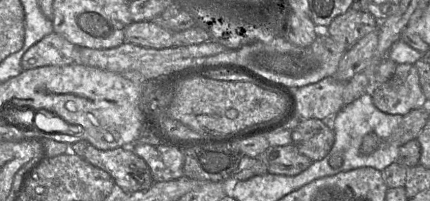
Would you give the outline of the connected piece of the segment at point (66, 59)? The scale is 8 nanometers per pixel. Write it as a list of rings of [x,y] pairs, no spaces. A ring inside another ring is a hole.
[[[53,31],[24,53],[21,59],[22,69],[29,70],[42,66],[72,64],[75,46]]]

